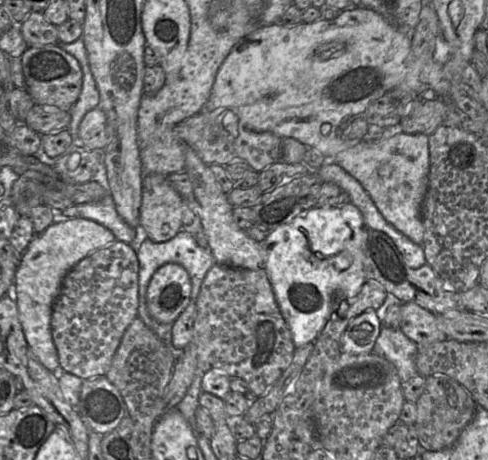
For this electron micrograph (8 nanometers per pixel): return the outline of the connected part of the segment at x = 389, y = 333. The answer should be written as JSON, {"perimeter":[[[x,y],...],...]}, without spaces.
{"perimeter":[[[383,325],[373,352],[394,364],[402,382],[420,375],[416,367],[418,344],[408,338],[401,329]]]}

